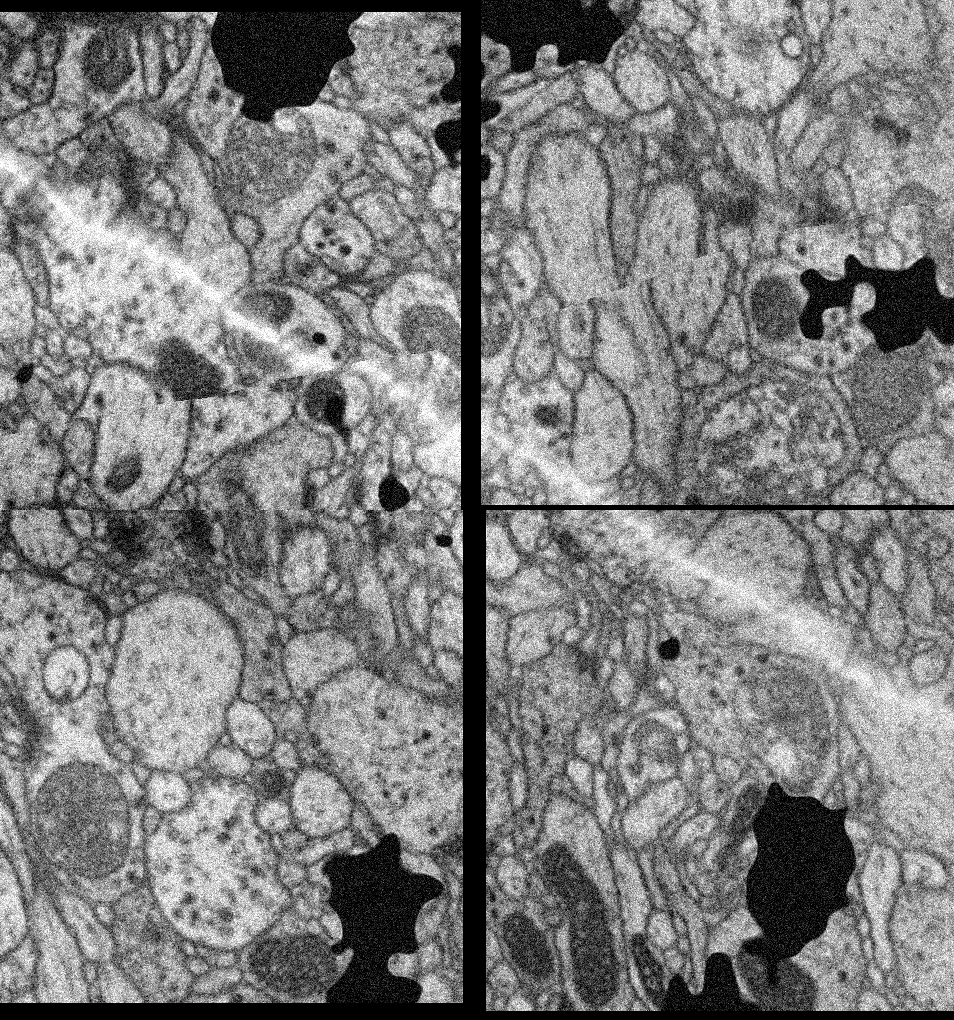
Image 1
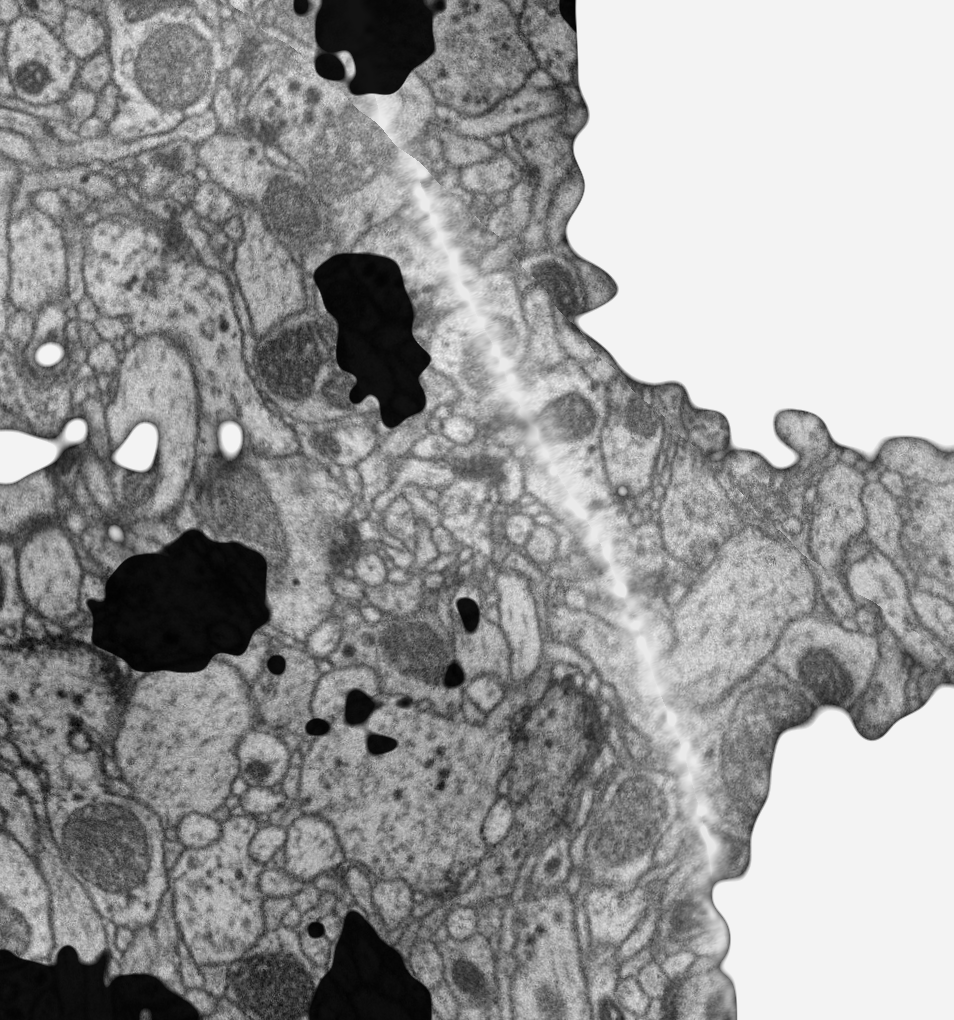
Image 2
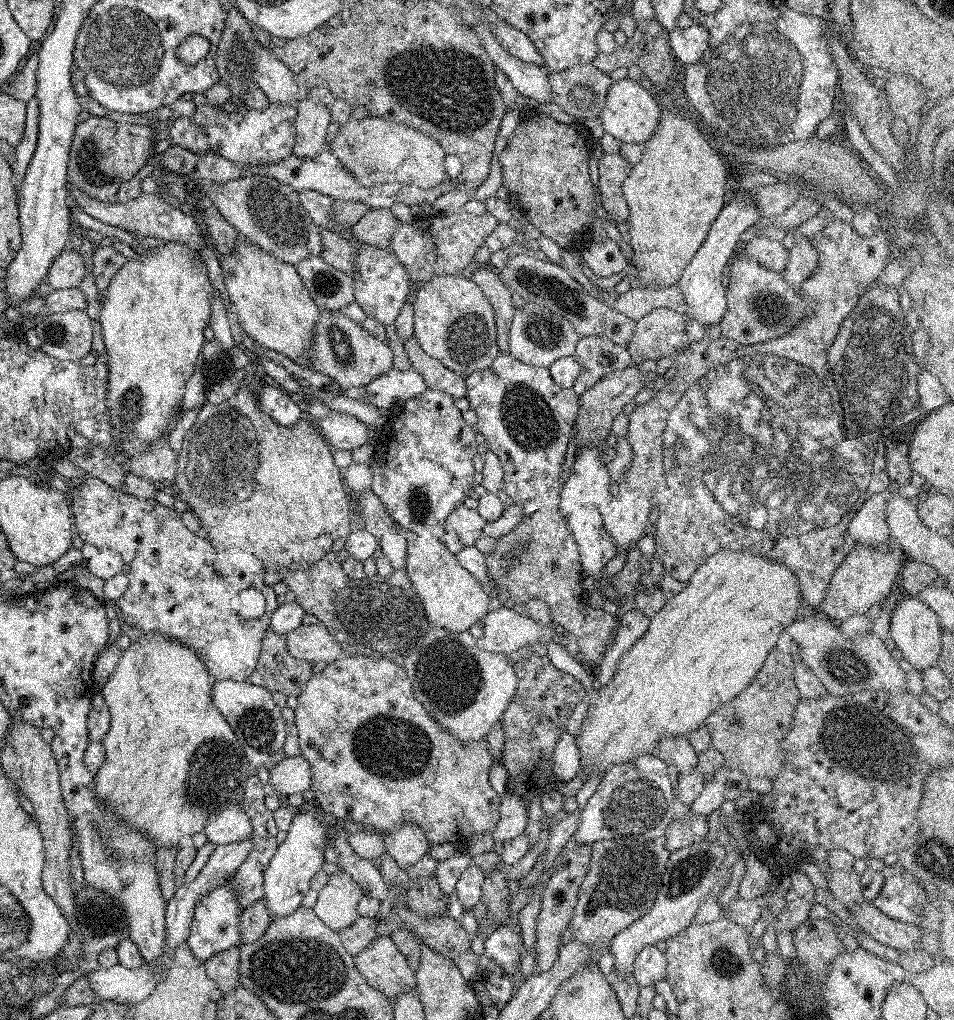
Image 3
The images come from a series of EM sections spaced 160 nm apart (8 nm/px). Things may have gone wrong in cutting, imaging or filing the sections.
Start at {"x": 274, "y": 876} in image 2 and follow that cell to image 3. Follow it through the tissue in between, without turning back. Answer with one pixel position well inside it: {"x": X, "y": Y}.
{"x": 249, "y": 882}

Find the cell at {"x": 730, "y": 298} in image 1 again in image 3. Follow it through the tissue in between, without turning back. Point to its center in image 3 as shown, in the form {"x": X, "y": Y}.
{"x": 662, "y": 334}

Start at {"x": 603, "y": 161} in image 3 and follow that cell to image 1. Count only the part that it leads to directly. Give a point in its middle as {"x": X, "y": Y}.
{"x": 623, "y": 162}

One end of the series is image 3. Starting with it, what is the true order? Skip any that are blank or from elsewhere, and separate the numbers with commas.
3, 2, 1

